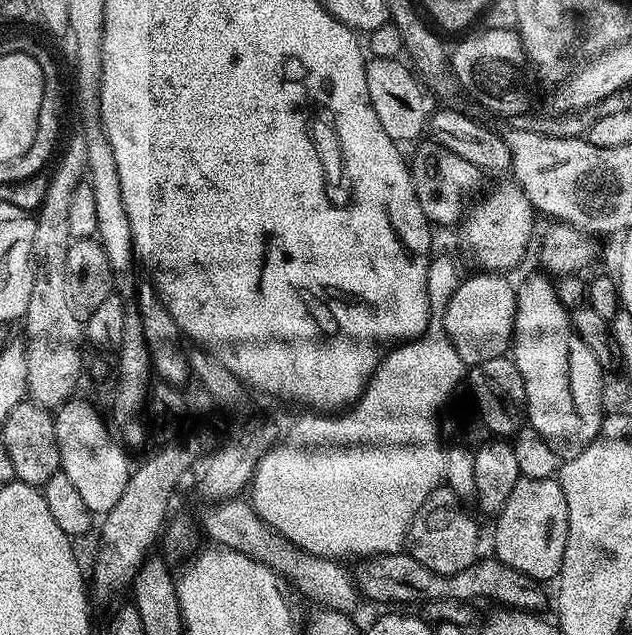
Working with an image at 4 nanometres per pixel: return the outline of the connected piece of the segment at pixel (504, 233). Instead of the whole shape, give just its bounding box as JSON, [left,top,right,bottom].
[462,182,534,273]

